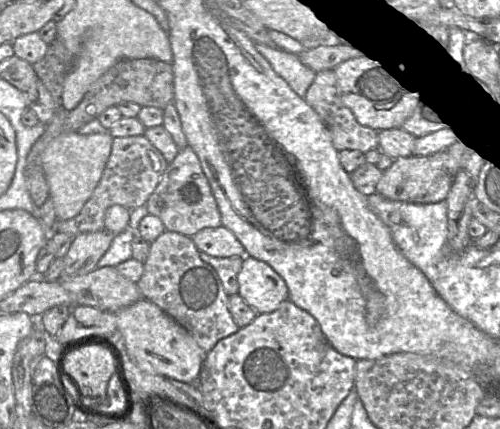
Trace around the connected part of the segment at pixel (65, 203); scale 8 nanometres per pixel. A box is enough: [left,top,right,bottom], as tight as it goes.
[41,131,113,220]

